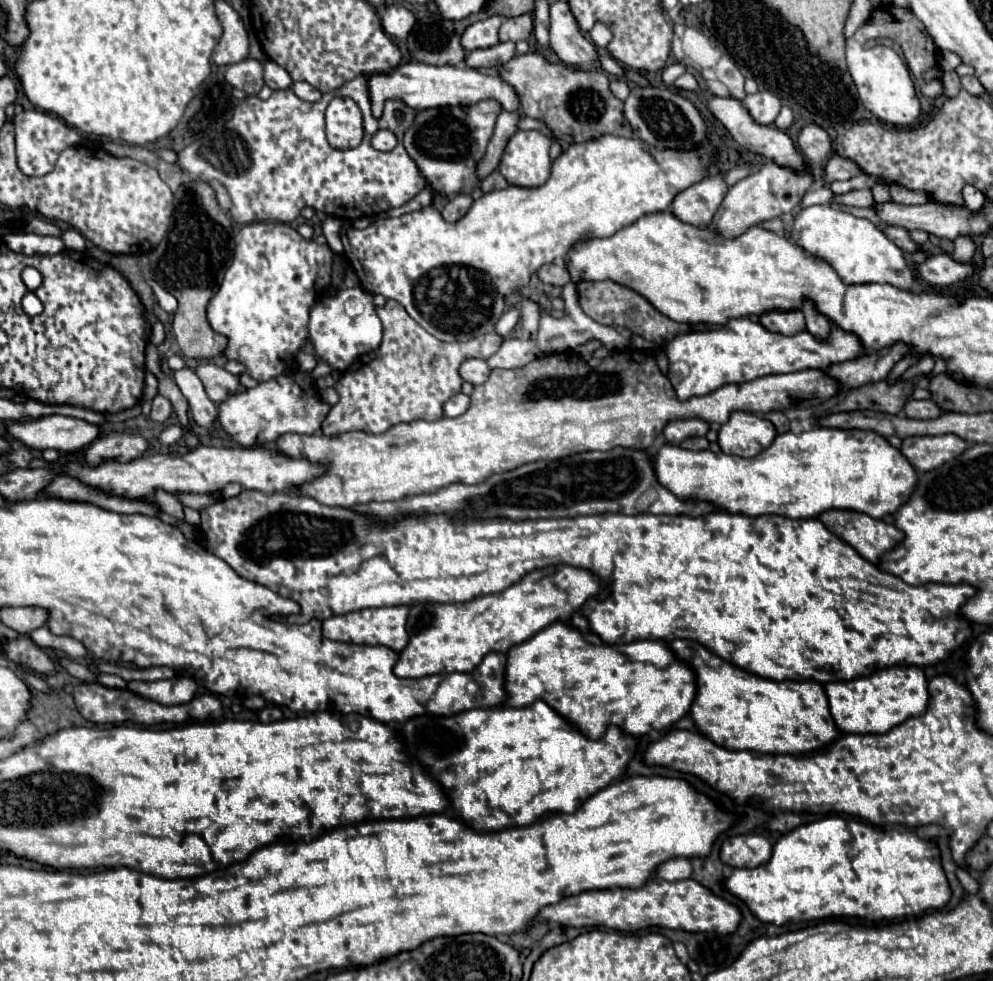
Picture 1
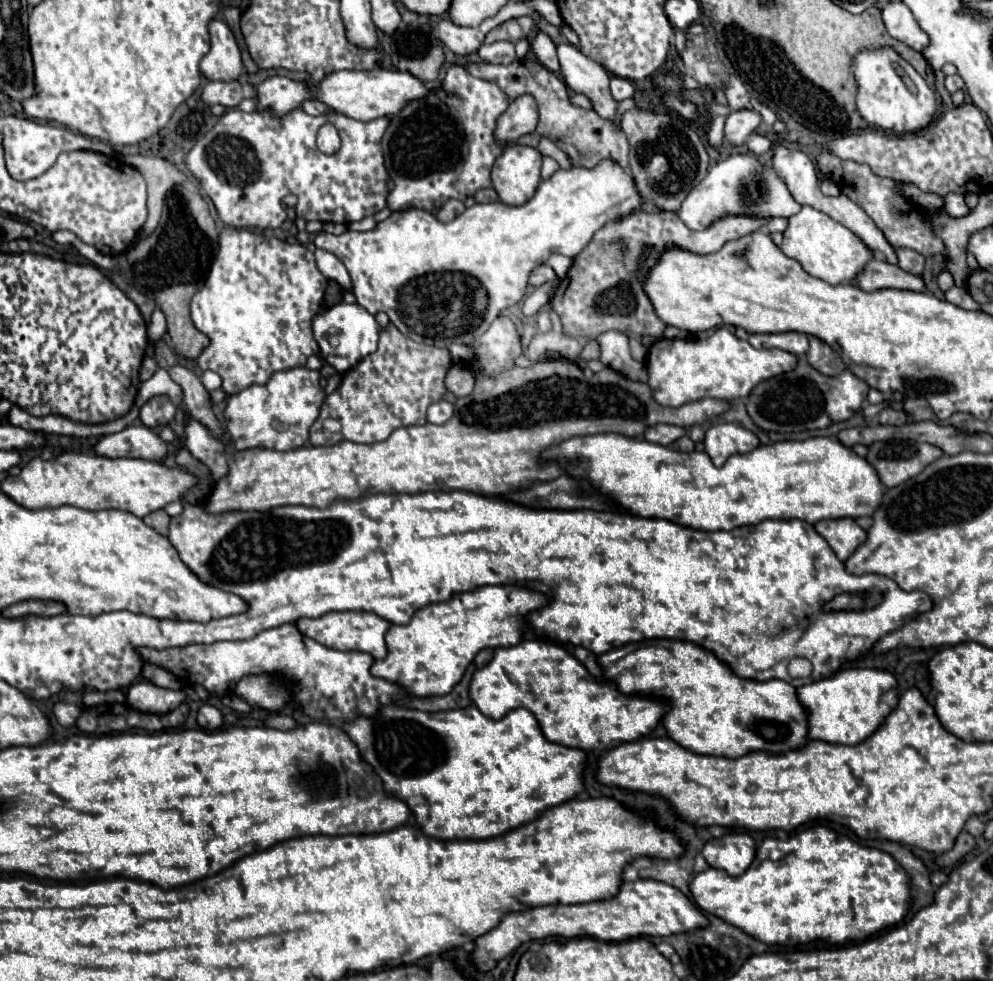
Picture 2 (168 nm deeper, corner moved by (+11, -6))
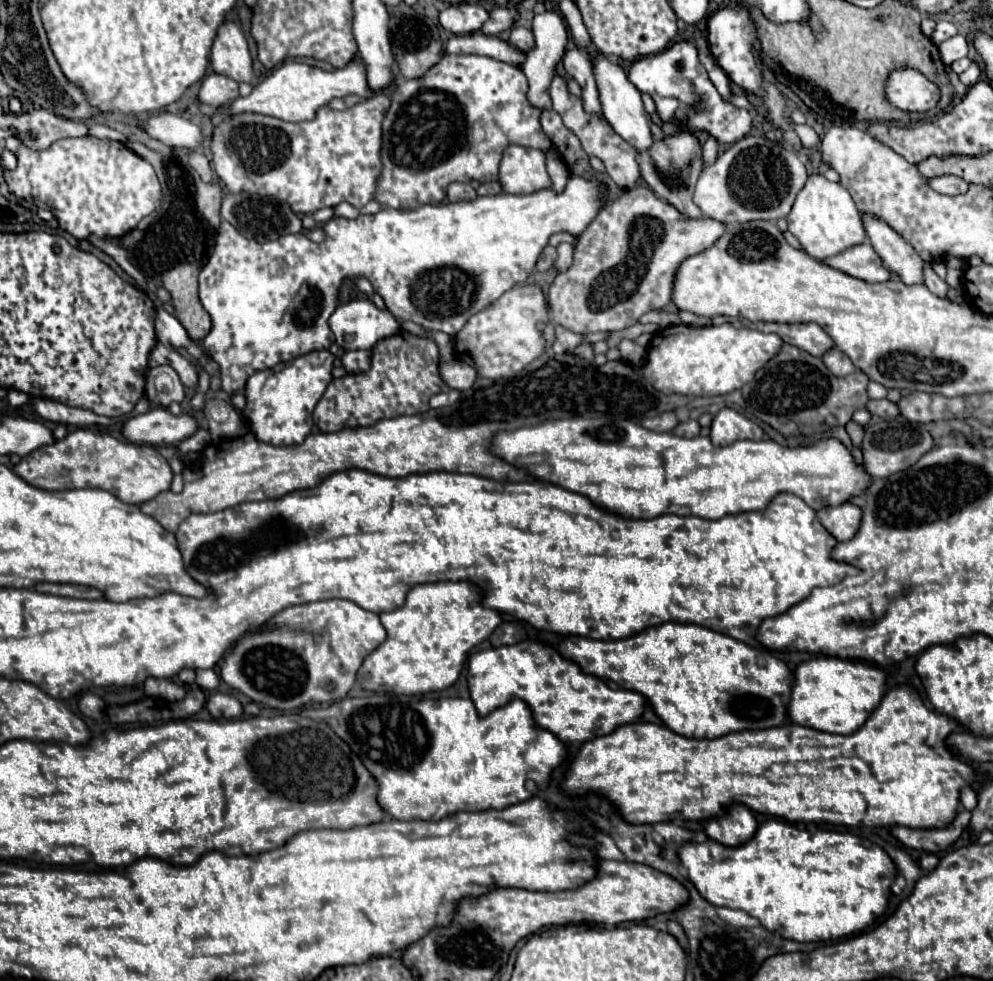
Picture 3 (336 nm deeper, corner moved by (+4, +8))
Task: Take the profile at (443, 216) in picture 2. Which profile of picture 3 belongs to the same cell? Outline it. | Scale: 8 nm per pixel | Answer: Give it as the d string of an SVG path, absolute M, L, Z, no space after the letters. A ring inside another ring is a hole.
M453 182L447 188L447 198L449 202L459 202L459 200L475 200L477 192L473 190L471 184L463 184L463 182Z

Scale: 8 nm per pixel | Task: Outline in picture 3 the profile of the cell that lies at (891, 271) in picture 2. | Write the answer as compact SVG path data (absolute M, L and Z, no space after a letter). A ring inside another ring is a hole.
M869 242L851 246L847 250L843 250L837 256L831 256L827 260L823 260L823 264L829 264L835 270L841 270L853 278L865 280L865 282L885 282L891 280L893 274L889 274L889 270L885 270L881 258L877 256L877 252L873 250L873 246Z

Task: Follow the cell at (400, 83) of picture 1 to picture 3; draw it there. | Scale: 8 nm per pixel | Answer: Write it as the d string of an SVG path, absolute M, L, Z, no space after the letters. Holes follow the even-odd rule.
M359 60L349 62L341 70L325 72L319 68L311 68L303 62L285 62L281 68L277 66L261 84L253 88L253 92L247 98L237 98L229 108L227 114L243 114L243 112L253 112L253 114L263 114L263 116L273 116L285 122L303 122L303 120L313 120L317 110L327 106L333 98L343 98L347 94L359 94L363 98L373 96L365 82L365 66Z

